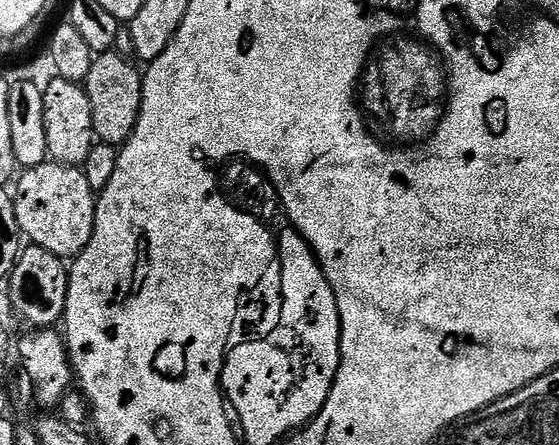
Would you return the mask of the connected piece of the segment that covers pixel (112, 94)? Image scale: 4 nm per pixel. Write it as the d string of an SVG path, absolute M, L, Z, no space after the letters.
M115 52L93 57L90 76L82 84L90 96L90 108L94 116L93 135L99 141L121 147L134 132L142 104L144 80L141 71L132 67L129 59Z

